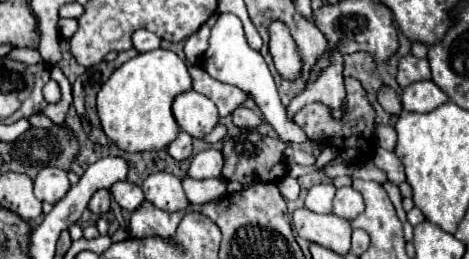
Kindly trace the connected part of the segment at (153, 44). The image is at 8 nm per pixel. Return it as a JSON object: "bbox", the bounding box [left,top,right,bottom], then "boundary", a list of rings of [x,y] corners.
{"bbox":[132,30,162,52],"boundary":[[[138,30],[138,32],[132,36],[132,42],[134,42],[134,48],[136,48],[138,52],[148,52],[148,50],[156,50],[156,48],[160,48],[162,38],[156,36],[154,32]]]}

